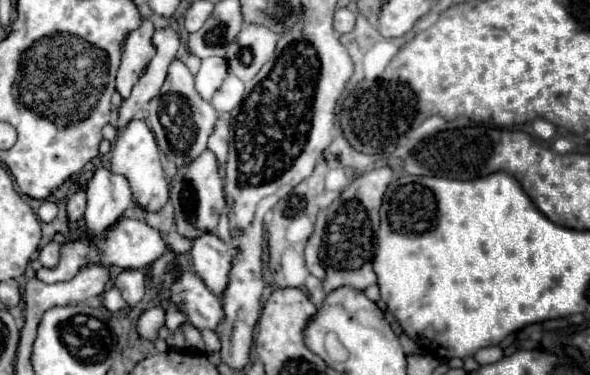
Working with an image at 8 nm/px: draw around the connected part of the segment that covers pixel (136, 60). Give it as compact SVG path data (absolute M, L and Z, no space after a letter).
M145 19L143 25L139 29L131 31L125 39L121 65L119 65L117 81L115 81L115 89L119 91L119 95L123 99L129 97L131 87L137 83L137 79L143 73L143 69L147 67L149 59L155 55L155 49L151 45L153 31L155 31L153 23Z

